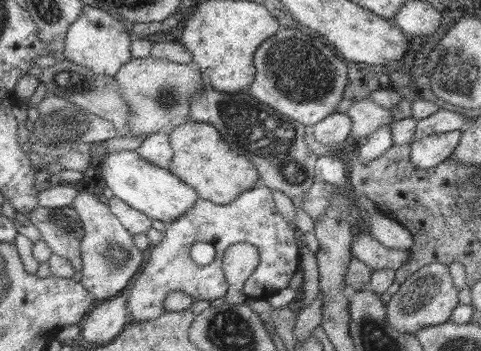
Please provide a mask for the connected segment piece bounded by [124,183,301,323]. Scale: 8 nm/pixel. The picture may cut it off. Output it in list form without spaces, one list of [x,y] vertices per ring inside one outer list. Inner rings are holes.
[[[259,183],[258,186],[242,192],[235,201],[225,205],[198,198],[190,211],[165,225],[162,241],[144,250],[144,262],[140,270],[124,288],[129,296],[130,323],[144,322],[160,316],[164,312],[163,302],[172,291],[181,290],[194,300],[214,301],[224,297],[228,290],[228,281],[223,271],[223,256],[231,244],[248,242],[259,250],[261,262],[243,286],[243,293],[247,298],[261,299],[288,288],[288,282],[298,272],[301,256],[295,230],[278,212],[273,190],[264,184]],[[196,241],[214,244],[214,262],[200,266],[190,258],[190,248]]]

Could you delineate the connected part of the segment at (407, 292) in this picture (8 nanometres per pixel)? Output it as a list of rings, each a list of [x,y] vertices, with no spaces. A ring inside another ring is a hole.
[[[442,263],[424,265],[400,283],[399,290],[386,304],[388,323],[395,330],[405,334],[415,334],[422,328],[445,324],[450,321],[455,309],[460,305],[458,292],[452,282],[448,265]]]

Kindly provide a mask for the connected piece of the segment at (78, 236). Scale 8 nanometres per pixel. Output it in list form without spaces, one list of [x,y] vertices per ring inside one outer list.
[[[74,206],[62,208],[36,207],[28,214],[28,219],[40,231],[54,254],[69,260],[76,271],[83,266],[81,240],[84,238],[84,225]]]

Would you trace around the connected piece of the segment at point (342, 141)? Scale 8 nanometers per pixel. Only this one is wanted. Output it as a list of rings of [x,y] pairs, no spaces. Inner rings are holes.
[[[334,112],[313,126],[315,139],[335,149],[351,145],[352,122],[348,114]]]

